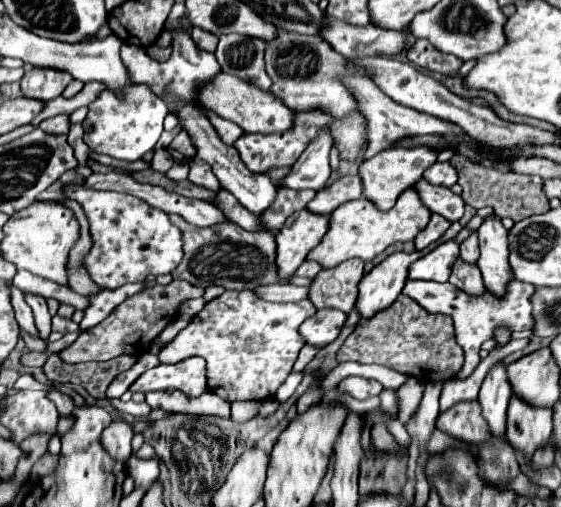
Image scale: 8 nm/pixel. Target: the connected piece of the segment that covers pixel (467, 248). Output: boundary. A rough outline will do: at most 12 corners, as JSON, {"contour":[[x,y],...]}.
{"contour":[[472,232],[460,244],[460,258],[464,262],[478,260],[478,240]]}

